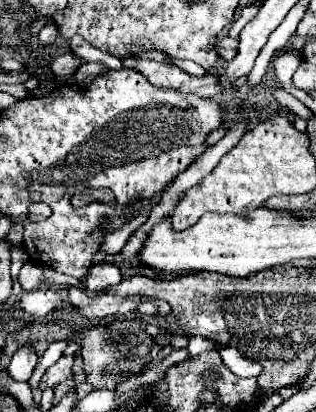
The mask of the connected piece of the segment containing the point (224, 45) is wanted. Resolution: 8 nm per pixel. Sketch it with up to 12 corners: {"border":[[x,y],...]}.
{"border":[[221,38],[215,50],[225,62],[235,58],[237,40]]}

